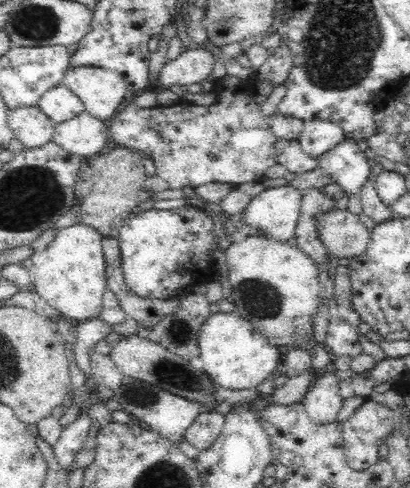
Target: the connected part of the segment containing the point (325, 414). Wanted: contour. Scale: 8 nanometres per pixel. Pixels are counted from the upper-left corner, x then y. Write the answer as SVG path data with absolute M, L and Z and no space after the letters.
M325 372L317 375L305 394L302 405L316 425L337 423L337 417L344 401L339 394L339 382L335 372Z

